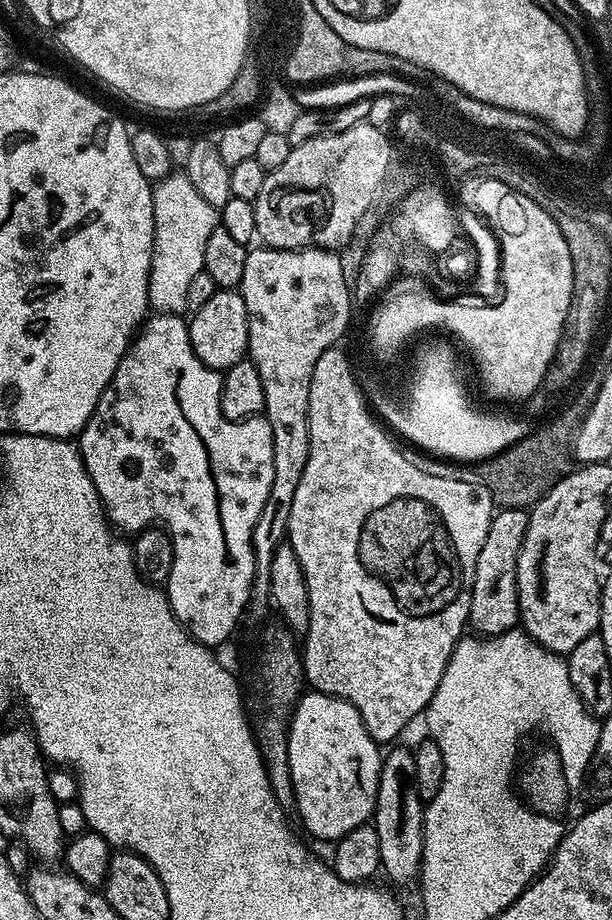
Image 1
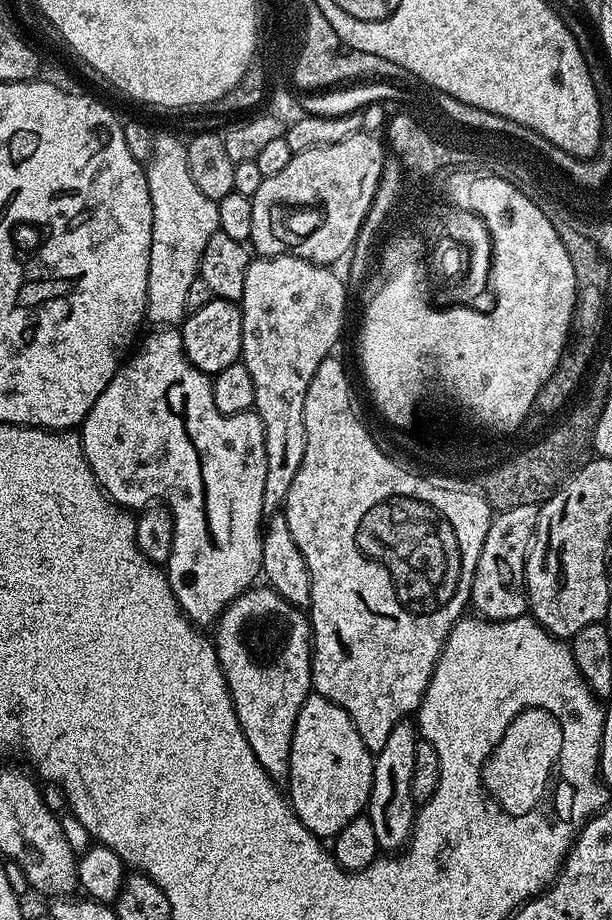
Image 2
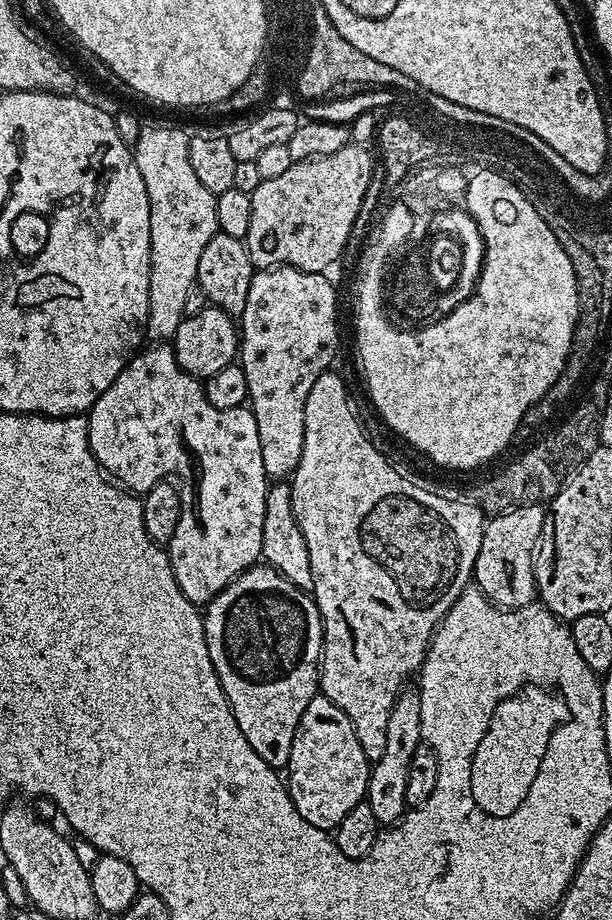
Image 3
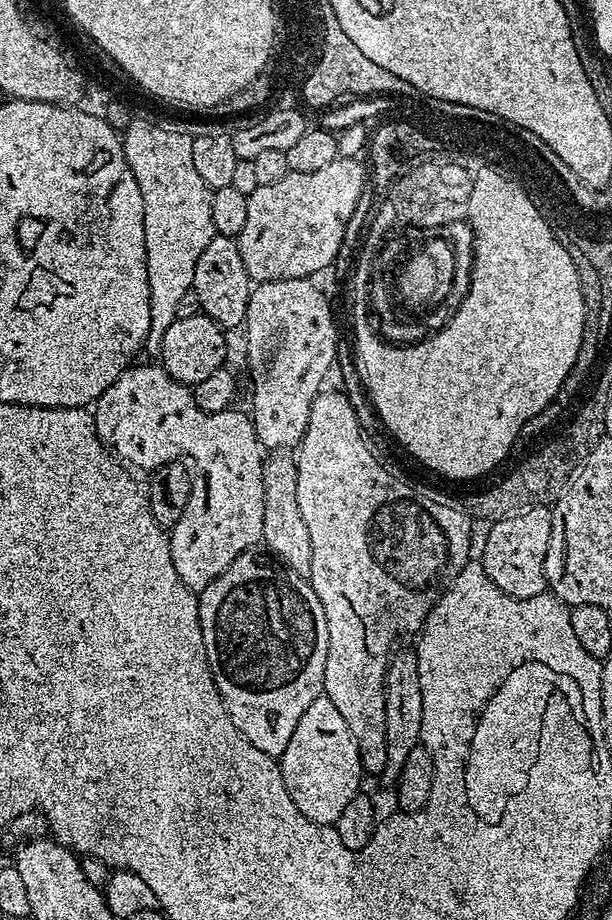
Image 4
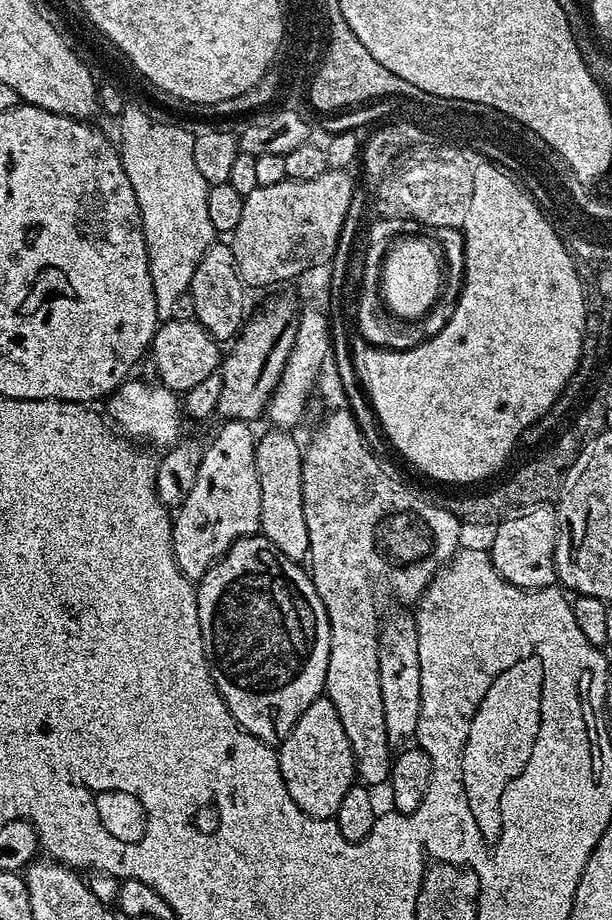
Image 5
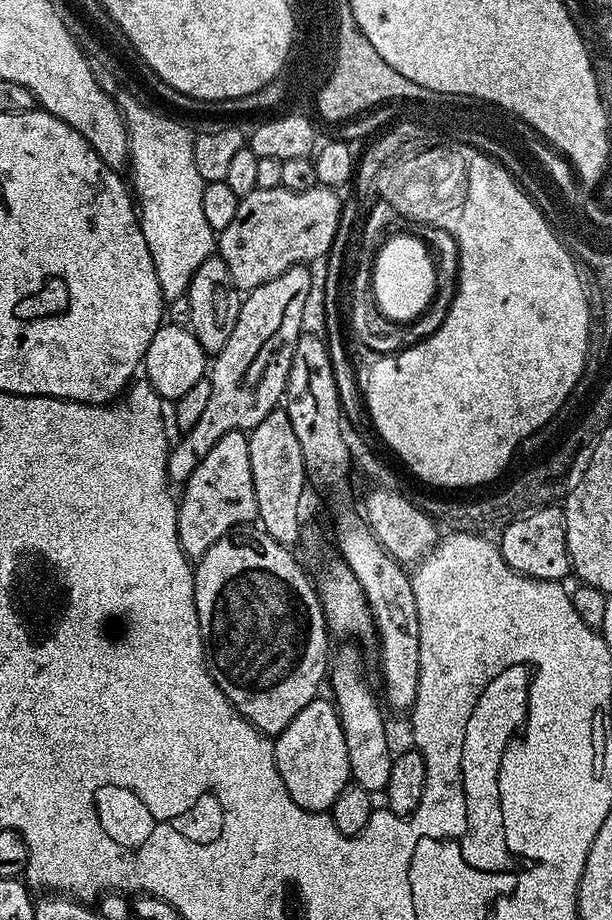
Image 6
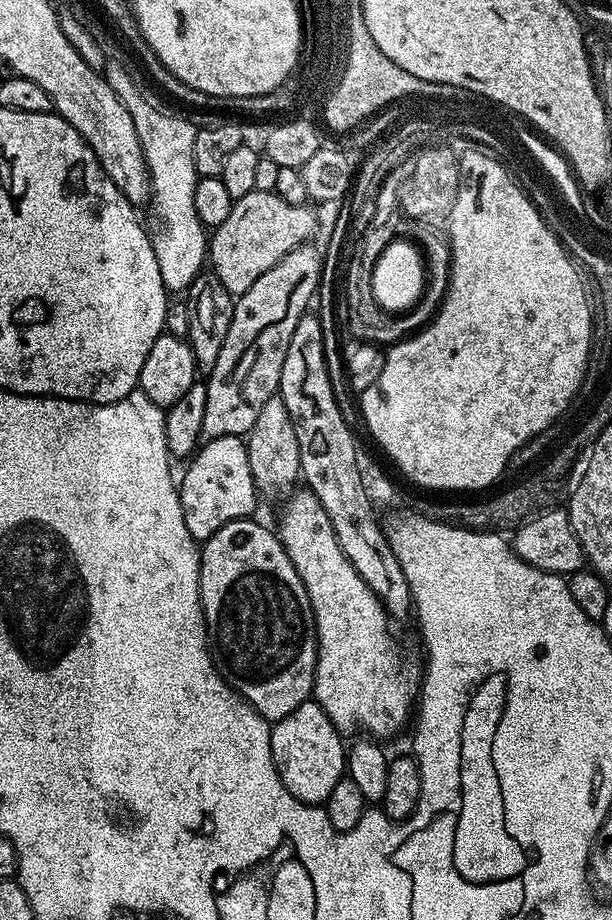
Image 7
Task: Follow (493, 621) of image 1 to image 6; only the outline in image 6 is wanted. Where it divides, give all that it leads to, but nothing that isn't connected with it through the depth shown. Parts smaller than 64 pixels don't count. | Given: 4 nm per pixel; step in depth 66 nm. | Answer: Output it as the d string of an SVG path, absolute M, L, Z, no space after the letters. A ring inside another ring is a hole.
M563 507L543 508L530 513L529 516L510 522L510 526L506 526L499 533L498 547L506 566L510 566L523 576L529 576L535 580L560 582L565 579L564 575L572 572L572 563L566 546Z

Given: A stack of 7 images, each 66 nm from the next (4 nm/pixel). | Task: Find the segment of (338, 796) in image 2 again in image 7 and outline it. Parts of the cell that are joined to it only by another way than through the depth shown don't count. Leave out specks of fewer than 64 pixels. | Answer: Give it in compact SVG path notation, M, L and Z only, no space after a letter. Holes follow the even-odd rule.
M309 698L286 718L272 724L270 750L282 786L304 804L323 805L330 790L346 776L346 740L315 699Z

